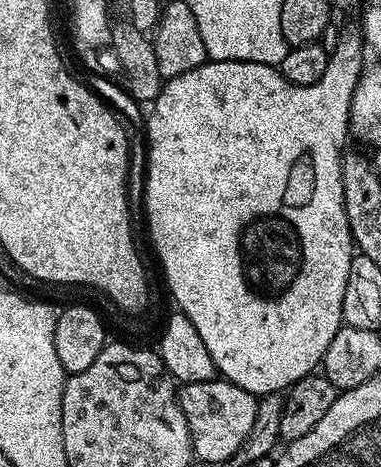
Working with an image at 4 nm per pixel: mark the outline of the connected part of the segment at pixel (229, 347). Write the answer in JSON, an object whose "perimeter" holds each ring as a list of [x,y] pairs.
{"perimeter":[[[343,29],[339,36],[339,44],[336,50],[330,54],[328,68],[324,68],[324,76],[316,80],[316,84],[307,86],[297,86],[292,84],[282,75],[281,69],[256,64],[255,62],[212,62],[207,60],[202,66],[192,68],[192,72],[184,72],[180,76],[163,81],[162,90],[158,97],[154,99],[148,110],[148,117],[145,119],[146,142],[150,145],[150,163],[146,166],[146,222],[150,225],[150,238],[154,241],[154,250],[158,253],[158,258],[162,261],[162,270],[166,273],[166,286],[170,289],[170,294],[174,297],[174,302],[181,313],[192,320],[196,332],[200,332],[200,340],[204,340],[204,348],[208,348],[208,356],[212,356],[212,364],[215,371],[225,381],[236,384],[244,388],[255,396],[261,396],[268,393],[285,392],[291,386],[295,386],[302,378],[309,378],[321,367],[322,357],[328,352],[328,344],[332,344],[332,336],[342,327],[342,305],[344,304],[344,284],[348,284],[348,268],[352,264],[356,253],[354,237],[350,234],[350,225],[348,216],[344,208],[344,184],[342,183],[342,155],[347,149],[346,138],[350,134],[350,109],[352,108],[352,92],[356,92],[356,84],[362,78],[364,64],[362,64],[362,50],[364,43],[362,35],[357,29]]]}

